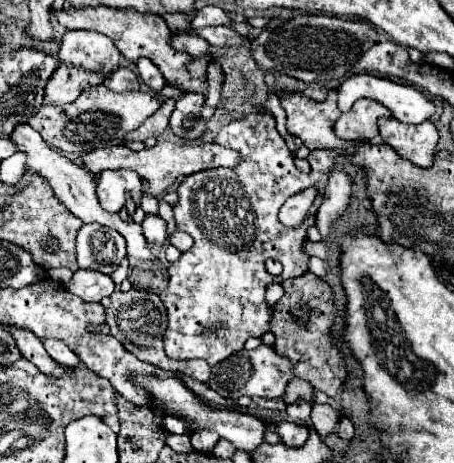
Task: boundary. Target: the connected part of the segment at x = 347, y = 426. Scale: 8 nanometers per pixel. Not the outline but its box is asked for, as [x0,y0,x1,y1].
[337,416,355,440]

